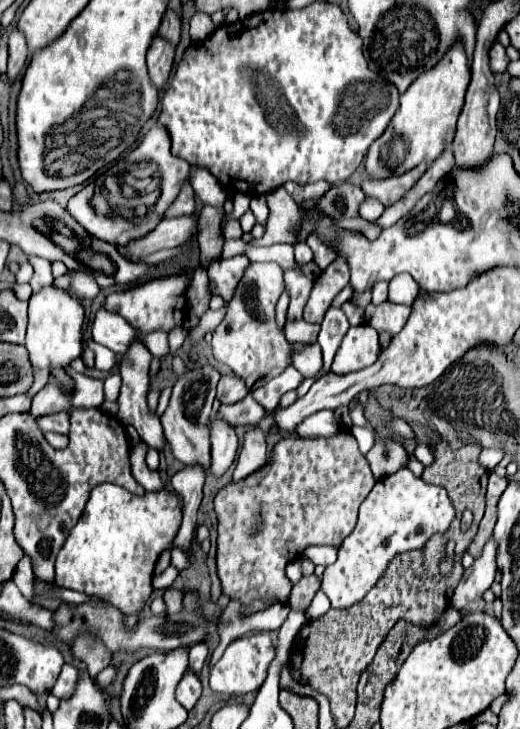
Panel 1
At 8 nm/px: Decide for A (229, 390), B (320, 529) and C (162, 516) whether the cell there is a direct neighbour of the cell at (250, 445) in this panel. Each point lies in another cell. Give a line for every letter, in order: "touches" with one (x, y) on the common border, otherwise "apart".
A: apart
B: touches (251, 473)
C: apart

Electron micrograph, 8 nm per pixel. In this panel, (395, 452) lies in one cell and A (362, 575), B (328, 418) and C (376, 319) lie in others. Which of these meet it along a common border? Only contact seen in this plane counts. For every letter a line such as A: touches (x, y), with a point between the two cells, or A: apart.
A: touches (391, 473)
B: apart
C: apart

